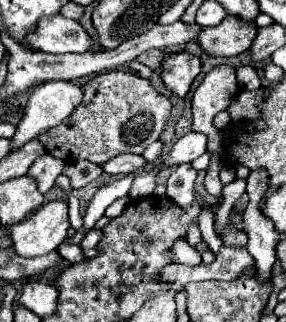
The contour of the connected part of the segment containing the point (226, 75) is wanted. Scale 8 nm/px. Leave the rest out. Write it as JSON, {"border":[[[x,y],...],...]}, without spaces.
{"border":[[[221,64],[221,66],[211,68],[205,74],[203,82],[199,84],[199,88],[195,90],[195,96],[193,96],[193,130],[199,130],[199,132],[207,134],[207,138],[209,138],[207,152],[211,154],[211,166],[205,172],[205,188],[215,198],[221,198],[221,188],[223,188],[223,184],[219,180],[219,170],[223,168],[223,156],[221,156],[219,140],[223,140],[223,138],[221,138],[221,130],[217,130],[213,126],[213,118],[215,118],[217,112],[221,112],[221,110],[225,110],[229,106],[231,98],[235,98],[237,92],[239,92],[239,84],[237,84],[237,78],[235,78],[235,68],[227,66],[227,64]]]}

